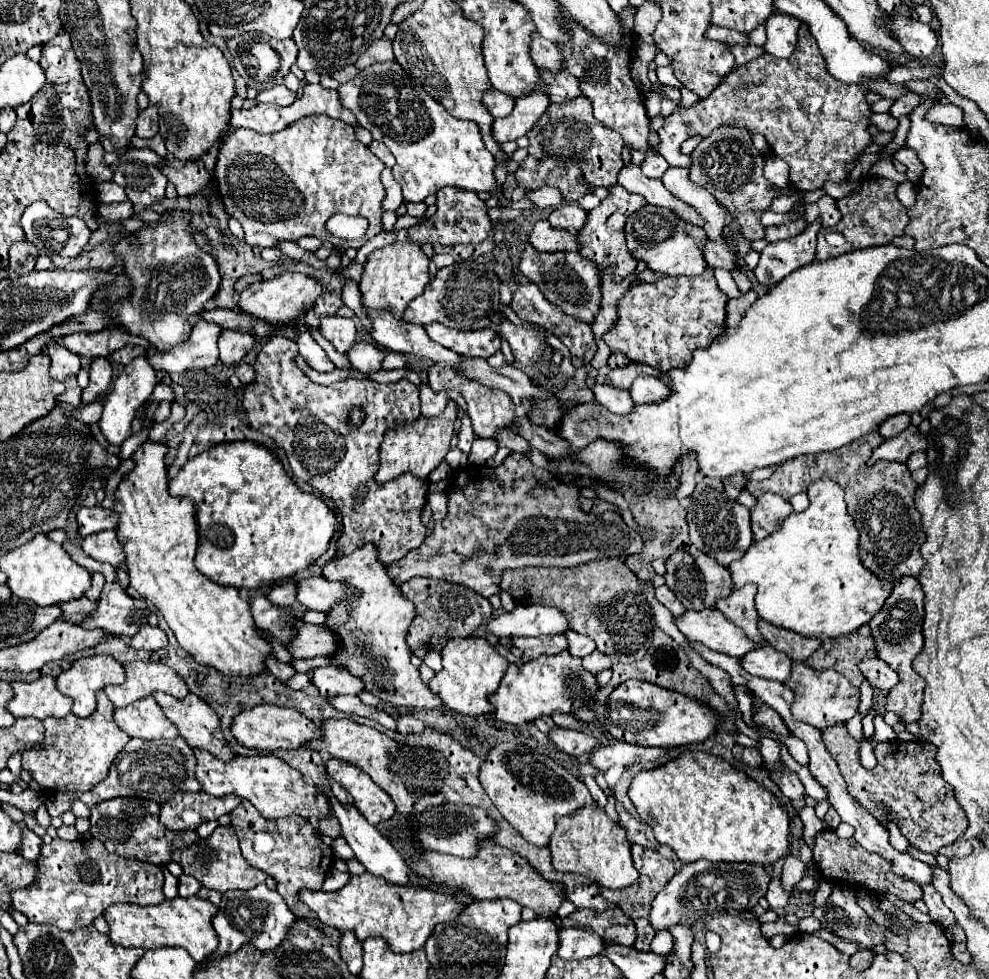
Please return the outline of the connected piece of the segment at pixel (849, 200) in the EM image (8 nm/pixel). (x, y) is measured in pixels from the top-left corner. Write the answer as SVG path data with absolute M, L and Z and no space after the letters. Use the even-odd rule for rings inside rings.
M865 177L861 181L859 191L843 197L837 201L837 209L841 211L841 221L831 227L831 229L821 229L817 235L817 259L829 259L829 257L837 257L843 253L843 249L863 249L863 247L873 247L873 245L885 245L891 243L895 237L903 235L903 229L907 225L907 211L901 205L901 201L895 195L897 183L883 179L883 177ZM823 231L835 231L839 235L845 237L845 245L847 247L831 247L829 243L823 243Z

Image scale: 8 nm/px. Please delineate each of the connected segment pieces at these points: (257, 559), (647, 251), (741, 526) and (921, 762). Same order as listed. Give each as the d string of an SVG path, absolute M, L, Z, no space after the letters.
M233 441L233 443L219 443L215 445L213 449L189 459L183 469L179 471L179 475L169 481L169 493L173 497L191 497L195 503L197 503L197 523L199 523L199 547L197 547L197 555L195 555L195 567L205 575L209 577L211 581L217 581L221 585L233 585L237 589L259 589L259 587L265 587L265 585L271 585L271 583L277 583L277 581L283 581L283 579L289 579L293 575L297 575L299 571L315 565L315 561L329 549L329 543L337 531L337 519L335 519L335 513L325 505L323 499L317 499L315 495L311 493L303 493L295 483L293 479L287 475L283 463L275 457L275 453L263 445L257 445L253 441Z
M653 205L641 207L625 223L625 235L627 235L627 249L633 253L633 257L643 261L649 269L657 273L675 275L675 277L677 275L701 275L707 267L705 257L703 257L707 233L701 227L681 221L677 213L673 213L671 209L661 209Z
M705 477L697 483L695 491L689 497L687 523L689 523L691 543L701 553L713 557L723 567L727 567L735 559L741 559L745 555L745 551L753 545L749 509L745 509L737 501L731 501L719 479Z
M845 723L823 729L825 747L837 761L849 795L881 825L895 823L909 839L909 843L923 853L937 855L941 847L955 843L967 829L967 817L955 799L953 787L941 777L941 769L935 761L935 745L929 741L881 743L873 737L863 739L873 743L873 751L877 757L877 765L873 769L865 769L861 765L861 741L849 735Z

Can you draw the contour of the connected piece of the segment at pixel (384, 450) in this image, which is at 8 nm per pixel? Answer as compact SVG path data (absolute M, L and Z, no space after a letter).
M453 403L447 405L447 409L437 415L437 417L423 417L419 415L417 421L413 421L411 425L403 425L403 427L393 427L389 429L389 433L385 433L385 441L381 443L381 467L375 475L375 483L381 487L391 479L397 479L399 475L411 473L417 479L427 479L431 475L431 471L445 459L449 445L451 445L451 437L453 437L453 423L457 419L457 409Z

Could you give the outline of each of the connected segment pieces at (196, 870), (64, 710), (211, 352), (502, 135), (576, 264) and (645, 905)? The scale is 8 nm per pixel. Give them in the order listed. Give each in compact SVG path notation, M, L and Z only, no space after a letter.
M219 825L207 839L195 841L193 845L175 849L171 853L171 859L181 865L181 869L183 869L185 875L195 877L201 885L205 885L209 889L215 889L219 893L225 893L225 891L231 891L231 889L253 889L259 883L265 883L269 889L277 887L275 881L269 875L265 875L259 869L251 867L243 859L241 851L239 851L237 837L235 837L235 833L233 833L233 829L229 825L225 825L225 827Z
M41 675L37 681L23 683L15 681L13 687L13 699L7 703L7 709L19 719L19 717L35 717L35 719L47 719L47 717L65 717L71 713L73 701L57 691L55 677Z
M197 321L193 327L189 341L165 351L165 353L151 353L149 363L157 371L167 373L185 373L193 369L207 369L217 363L219 351L217 351L217 339L223 333L223 329L209 321Z
M533 91L529 95L523 95L515 101L513 111L507 117L499 117L493 121L493 137L497 143L505 141L517 141L523 137L541 117L541 113L547 109L549 97L543 91Z
M529 243L525 246L525 251L521 255L521 273L529 277L531 283L535 283L541 293L551 301L555 307L559 307L563 313L569 313L571 317L585 321L591 325L601 309L601 297L603 297L603 287L601 287L601 277L597 271L597 265L579 253L541 253L535 251Z
M631 845L631 853L633 853L633 863L635 863L635 869L641 873L637 885L631 885L629 889L623 889L621 893L613 893L613 891L607 891L607 889L601 889L603 897L607 901L611 901L613 905L621 907L625 911L625 915L629 919L633 919L635 927L637 927L637 939L633 943L633 947L637 951L649 951L649 945L655 937L651 925L649 925L649 909L651 909L651 903L653 903L653 897L671 881L671 877L675 875L675 865L671 859L663 857L659 851L653 851L653 849L645 849L641 845Z

